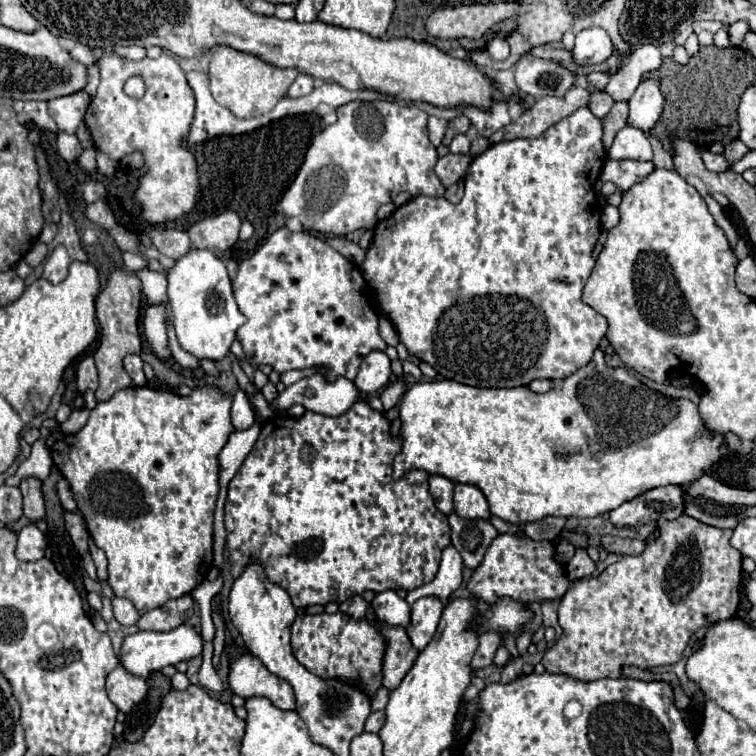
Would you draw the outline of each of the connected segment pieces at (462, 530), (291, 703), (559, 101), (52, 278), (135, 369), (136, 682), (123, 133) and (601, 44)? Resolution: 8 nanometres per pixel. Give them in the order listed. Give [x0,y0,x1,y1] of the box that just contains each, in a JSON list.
[[449,512,499,570],[229,654,297,710],[489,86,591,144],[43,244,71,284],[123,354,147,386],[107,666,147,712],[85,50,195,158],[571,28,613,66]]

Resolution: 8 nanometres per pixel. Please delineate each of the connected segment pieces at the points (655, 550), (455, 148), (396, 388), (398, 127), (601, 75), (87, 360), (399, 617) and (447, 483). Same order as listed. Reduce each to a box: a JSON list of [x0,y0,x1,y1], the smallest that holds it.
[[541,516,741,682],[449,134,469,154],[381,382,403,410],[279,100,445,236],[587,72,613,90],[77,356,97,394],[371,590,411,626],[429,476,453,514]]

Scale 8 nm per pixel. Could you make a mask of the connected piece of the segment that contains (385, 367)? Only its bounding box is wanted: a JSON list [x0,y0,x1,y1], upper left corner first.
[355,352,391,394]

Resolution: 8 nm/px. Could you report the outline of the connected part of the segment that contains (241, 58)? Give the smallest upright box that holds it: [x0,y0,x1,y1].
[209,46,299,118]

